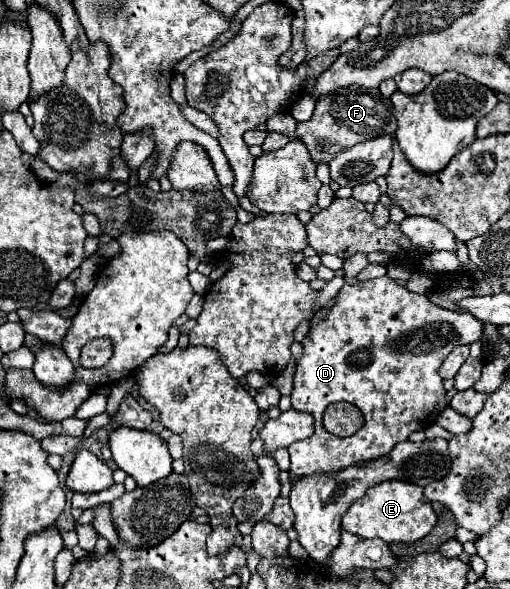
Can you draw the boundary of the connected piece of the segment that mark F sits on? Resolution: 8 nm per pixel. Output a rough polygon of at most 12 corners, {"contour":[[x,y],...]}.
{"contour":[[378,88],[320,96],[296,136],[314,164],[396,132]]}

